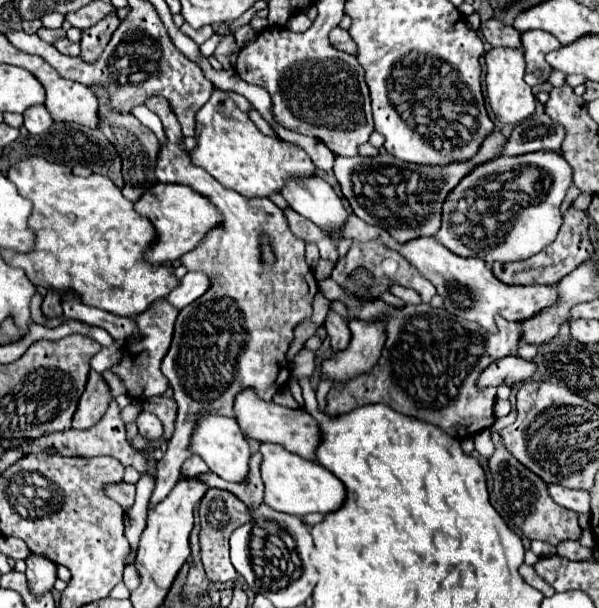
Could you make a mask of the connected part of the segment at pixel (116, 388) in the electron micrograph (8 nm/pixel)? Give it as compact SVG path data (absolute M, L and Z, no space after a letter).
M106 370L104 374L104 380L106 380L106 384L108 384L108 388L110 388L110 392L112 392L112 398L118 398L120 394L126 394L126 388L122 386L122 382L120 382L120 378L114 374L114 372L110 372L110 370Z

